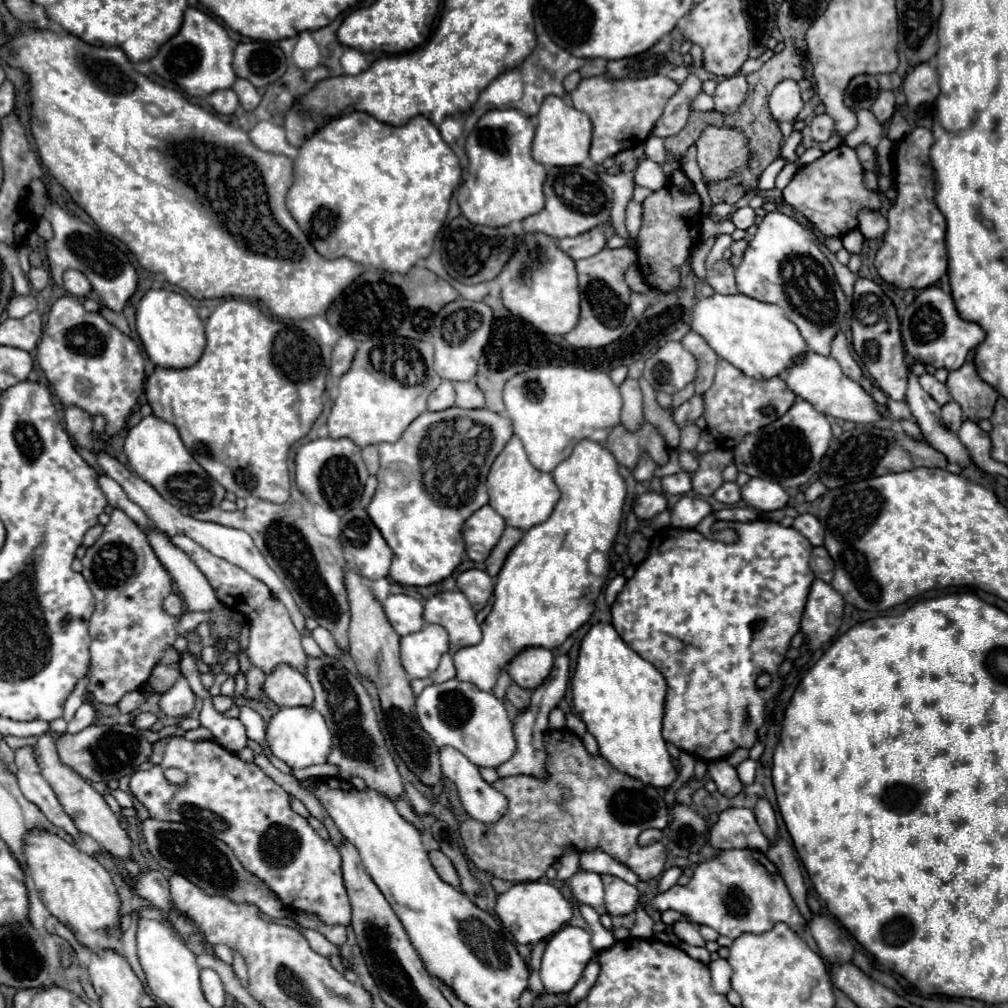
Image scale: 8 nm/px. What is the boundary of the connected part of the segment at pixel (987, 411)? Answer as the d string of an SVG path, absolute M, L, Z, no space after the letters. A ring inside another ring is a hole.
M965 362L959 370L949 372L947 388L951 392L951 398L961 406L965 418L975 422L989 418L993 412L993 404L999 398L995 388L979 378L973 362ZM981 400L987 400L989 406L981 406Z

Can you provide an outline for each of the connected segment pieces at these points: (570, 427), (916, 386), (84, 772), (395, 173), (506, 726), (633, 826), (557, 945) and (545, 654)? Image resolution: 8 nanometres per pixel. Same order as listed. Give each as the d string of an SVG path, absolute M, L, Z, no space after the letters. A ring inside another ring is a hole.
M571 364L537 366L515 374L503 388L503 402L529 462L543 472L551 472L583 438L603 444L611 428L621 422L621 396L609 374Z
M909 372L909 390L907 390L905 400L925 436L925 440L935 450L943 452L949 462L955 462L959 466L969 466L971 460L967 460L967 452L963 452L963 444L959 444L957 434L951 432L941 420L941 406L921 388L921 384L913 372Z
M115 724L115 726L89 726L77 734L65 734L57 740L59 758L63 764L71 766L79 776L87 782L109 782L119 780L125 774L133 774L139 764L149 760L153 752L153 744L141 736L133 724Z
M351 112L331 120L309 138L299 148L293 164L295 182L287 192L287 208L315 250L329 260L345 256L361 266L387 272L409 272L417 260L431 254L433 240L447 216L451 194L461 182L457 156L425 116L415 116L405 126L389 126L365 112Z
M457 678L443 684L431 684L417 696L417 716L423 730L433 738L437 748L451 744L459 748L473 764L497 768L515 752L515 738L511 732L511 718L493 692L483 692L475 684Z
M547 730L543 736L545 750L547 750L547 780L535 778L535 776L511 776L511 778L501 778L495 780L491 786L499 790L509 806L507 812L503 814L501 820L493 824L483 824L475 822L467 812L463 810L459 802L459 794L453 784L449 784L449 800L451 808L455 810L455 818L459 822L459 832L467 850L469 860L475 864L475 868L485 870L497 878L511 880L511 882L529 882L529 880L539 880L545 876L547 868L555 864L567 848L573 848L577 852L591 852L591 850L603 850L613 860L625 864L631 868L639 880L649 882L655 876L659 876L665 868L665 852L661 848L651 850L651 848L641 848L637 844L637 836L647 830L647 828L665 828L669 822L669 810L667 804L661 796L661 792L649 784L643 784L637 778L631 778L619 770L615 770L603 756L591 756L581 738L573 734L571 730Z
M571 924L563 926L547 942L547 948L541 960L541 980L543 980L545 992L547 994L567 994L577 984L577 980L581 978L585 966L593 960L593 956L595 956L595 950L591 946L591 934L579 926L571 926Z
M523 648L509 664L507 672L521 688L535 690L553 668L553 652L547 648Z

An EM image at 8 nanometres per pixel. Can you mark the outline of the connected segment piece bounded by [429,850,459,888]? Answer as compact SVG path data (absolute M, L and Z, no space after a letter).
M433 850L433 852L429 852L429 860L431 860L431 864L433 864L433 868L437 870L437 874L441 876L441 880L445 880L447 884L451 884L451 886L459 886L459 876L457 876L457 870L455 870L455 866L453 866L453 862L441 852L441 850Z

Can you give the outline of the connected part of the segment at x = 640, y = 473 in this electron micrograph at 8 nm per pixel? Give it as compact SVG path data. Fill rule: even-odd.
M643 456L643 458L639 460L639 464L637 464L637 468L633 470L633 476L635 476L637 482L645 482L645 480L649 480L649 478L653 476L653 470L655 470L655 468L657 468L655 462L649 460L647 456Z

